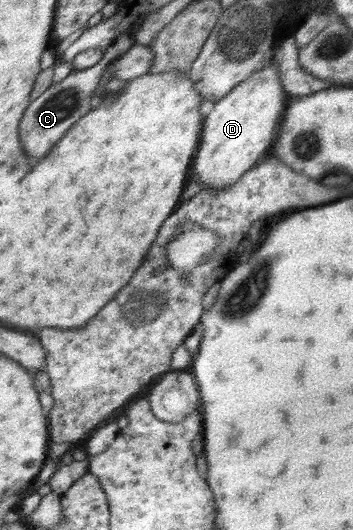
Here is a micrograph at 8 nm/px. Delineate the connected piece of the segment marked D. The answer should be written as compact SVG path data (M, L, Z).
M274 55L261 70L219 99L203 120L203 130L190 173L190 180L196 179L202 183L202 190L225 190L258 164L273 146L273 131L288 104L287 93L279 77Z

